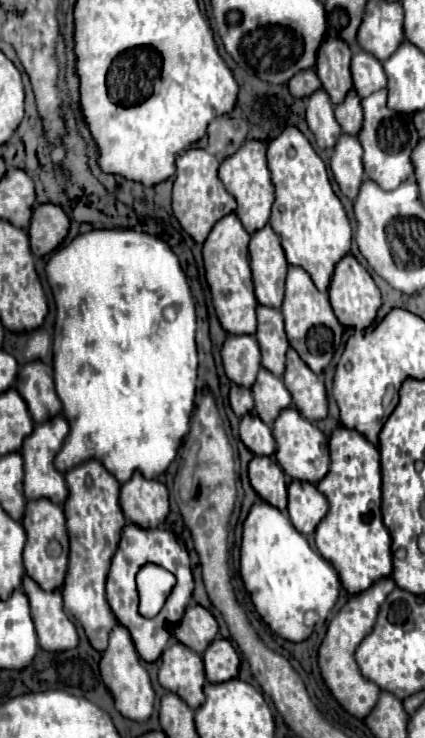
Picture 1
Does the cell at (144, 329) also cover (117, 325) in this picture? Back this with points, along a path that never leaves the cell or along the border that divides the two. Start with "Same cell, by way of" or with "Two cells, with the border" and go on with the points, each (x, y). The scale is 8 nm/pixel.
Same cell, by way of (131, 324)

